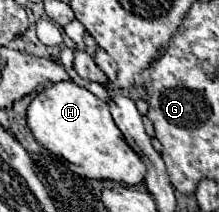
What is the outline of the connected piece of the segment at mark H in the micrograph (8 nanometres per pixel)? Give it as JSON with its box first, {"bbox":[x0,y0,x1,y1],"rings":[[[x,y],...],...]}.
{"bbox":[27,82,145,186],"rings":[[[59,82],[59,84],[45,88],[41,94],[37,94],[27,108],[27,122],[29,122],[29,128],[31,128],[33,136],[37,138],[37,142],[41,146],[45,146],[49,152],[63,156],[71,164],[71,170],[83,178],[113,180],[113,182],[123,182],[127,186],[141,184],[145,178],[145,164],[131,150],[131,146],[123,140],[121,130],[117,128],[117,124],[113,122],[113,118],[109,114],[109,106],[101,98],[91,94],[87,88],[77,86],[75,82]]]}

